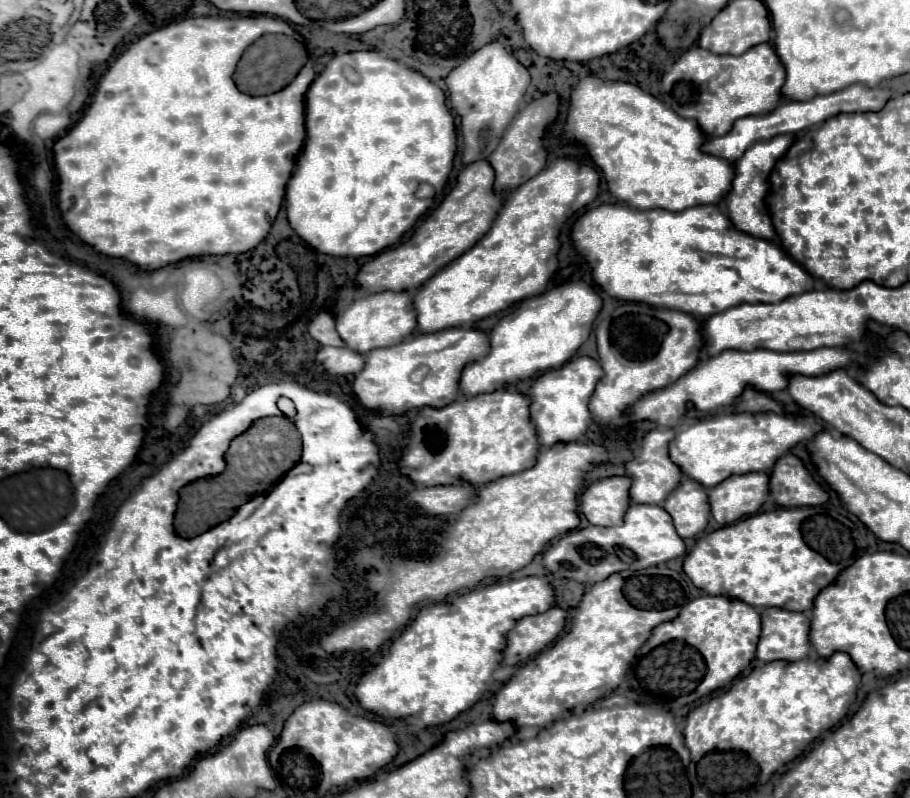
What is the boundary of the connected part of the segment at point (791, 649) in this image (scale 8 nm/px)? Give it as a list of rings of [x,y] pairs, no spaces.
[[[778,607],[762,611],[762,635],[756,659],[768,661],[800,661],[810,651],[808,641],[810,619],[804,613],[792,613]]]

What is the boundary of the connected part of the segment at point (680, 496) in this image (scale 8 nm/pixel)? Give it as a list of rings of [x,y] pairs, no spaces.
[[[682,477],[680,485],[666,497],[662,505],[674,521],[676,533],[686,539],[704,531],[710,517],[706,487]]]

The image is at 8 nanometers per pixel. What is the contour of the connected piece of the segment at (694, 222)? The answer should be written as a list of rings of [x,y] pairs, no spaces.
[[[604,203],[588,209],[576,219],[570,239],[578,255],[590,265],[594,283],[610,297],[618,301],[670,307],[700,319],[740,303],[778,303],[790,295],[812,289],[812,277],[798,263],[788,259],[782,247],[736,231],[732,221],[716,205],[696,205],[684,211],[640,211],[626,205]]]

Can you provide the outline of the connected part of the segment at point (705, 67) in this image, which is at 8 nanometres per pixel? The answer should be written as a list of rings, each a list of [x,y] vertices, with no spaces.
[[[762,43],[736,57],[714,55],[702,47],[692,47],[662,77],[662,91],[664,103],[680,117],[698,121],[704,135],[718,137],[726,135],[740,117],[770,113],[780,103],[784,77],[786,71],[772,43]]]

